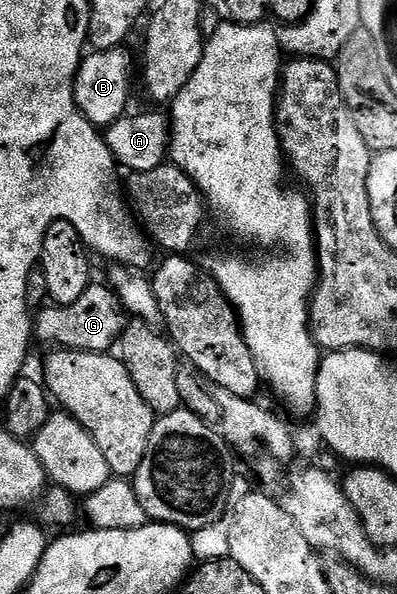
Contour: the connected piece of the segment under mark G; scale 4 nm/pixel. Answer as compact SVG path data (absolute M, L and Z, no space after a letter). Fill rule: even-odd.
M93 282L86 294L78 298L78 302L47 306L34 316L34 336L37 341L60 348L72 348L75 352L102 352L113 351L120 343L124 329L130 323L126 309L120 302L120 297L107 283Z

